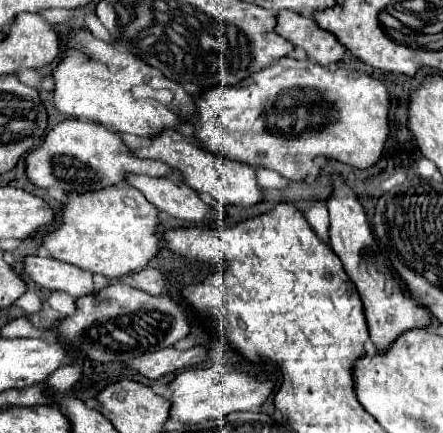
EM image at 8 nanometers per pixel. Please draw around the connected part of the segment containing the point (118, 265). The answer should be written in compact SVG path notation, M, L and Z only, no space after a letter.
M118 183L106 189L100 189L96 193L70 193L70 199L64 203L62 209L62 221L54 227L52 233L44 237L44 247L52 253L54 259L72 263L76 267L82 267L92 273L100 273L110 279L118 279L122 275L132 275L146 267L152 257L158 255L162 237L158 233L160 219L158 219L158 209L146 201L146 197L134 189L128 183Z

